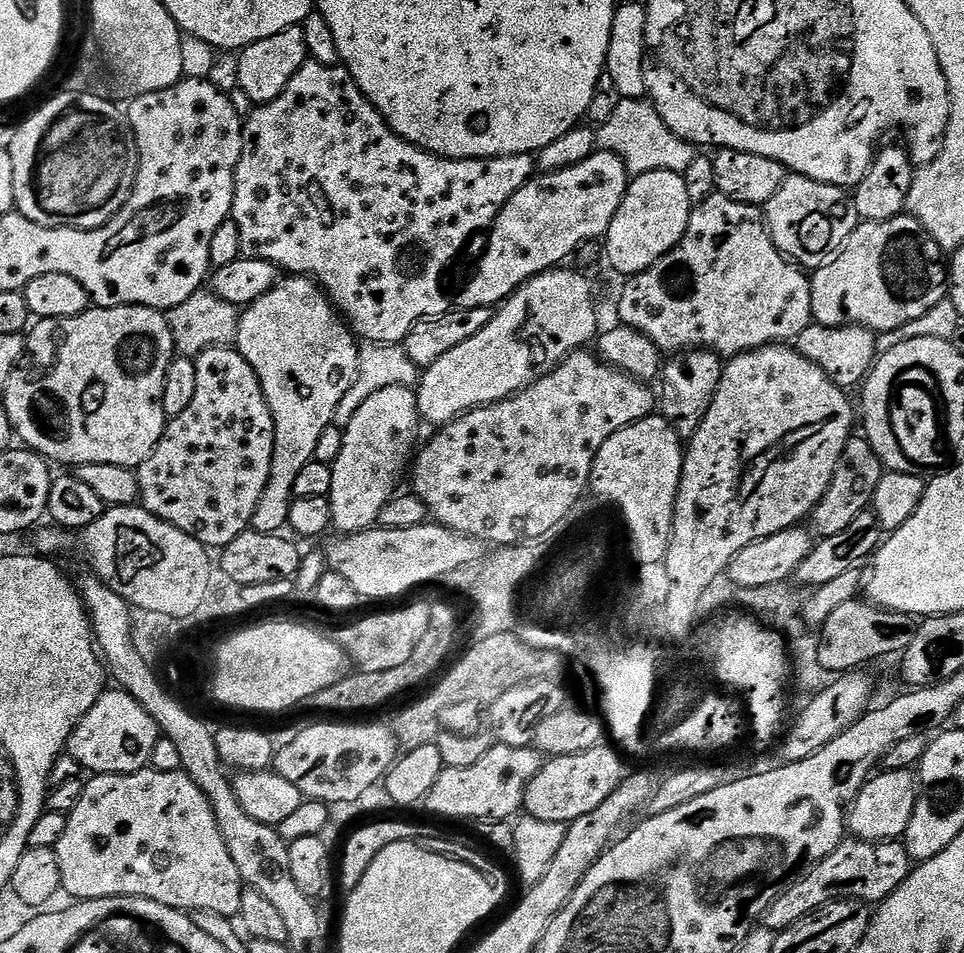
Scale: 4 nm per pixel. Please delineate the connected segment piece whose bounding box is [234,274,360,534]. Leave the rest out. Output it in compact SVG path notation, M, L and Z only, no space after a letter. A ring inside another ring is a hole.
M292 274L292 277L281 279L271 292L266 293L262 297L258 297L252 304L247 305L239 313L239 324L237 326L234 347L236 351L242 354L242 358L246 358L246 362L250 362L250 366L254 370L254 374L258 378L258 382L262 386L262 394L266 398L266 402L270 406L270 414L274 418L274 454L270 462L270 478L266 482L266 490L262 490L262 498L258 502L258 506L252 515L251 531L256 534L276 534L283 529L288 522L290 514L290 506L294 499L292 491L294 490L294 482L298 482L298 474L302 474L302 470L306 470L306 466L313 463L318 450L318 442L322 438L322 434L327 428L333 427L336 411L342 402L342 398L350 390L350 386L354 386L356 375L360 369L360 344L354 335L351 327L342 319L339 312L336 311L331 300L327 295L309 277L299 274Z

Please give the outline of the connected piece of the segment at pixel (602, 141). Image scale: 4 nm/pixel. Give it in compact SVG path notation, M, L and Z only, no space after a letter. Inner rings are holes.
M621 99L610 121L597 129L594 142L599 151L614 153L619 157L632 176L658 169L684 174L696 157L695 147L689 141L673 135L656 108L646 100Z

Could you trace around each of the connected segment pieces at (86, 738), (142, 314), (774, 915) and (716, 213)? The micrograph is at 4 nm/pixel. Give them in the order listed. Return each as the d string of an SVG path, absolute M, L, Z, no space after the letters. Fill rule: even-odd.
M106 690L100 695L98 702L94 702L94 706L88 711L86 718L82 718L82 722L78 722L78 726L72 731L66 749L69 757L72 755L82 767L89 768L89 773L97 776L125 776L131 772L143 772L145 768L149 767L155 744L162 737L161 730L154 722L154 718L150 718L150 714L146 714L146 710L131 694L123 690L115 691Z
M118 305L117 308L89 307L81 310L76 316L62 316L58 320L41 323L41 328L36 328L26 336L26 359L10 374L2 395L2 407L10 418L10 426L17 441L27 446L31 451L40 453L45 460L60 464L105 464L119 468L139 469L144 461L158 446L166 427L166 417L162 406L162 390L166 382L166 370L172 365L175 342L172 340L171 326L168 325L167 315L156 308L147 308L144 305Z
M855 838L845 839L825 860L813 864L805 876L782 893L762 917L763 927L773 934L785 932L803 916L838 900L854 900L869 906L879 905L910 875L910 857L903 843L872 843Z
M711 194L706 197L703 203L695 205L692 209L690 222L686 226L686 234L680 239L679 244L662 257L659 262L652 264L647 271L631 277L625 284L628 285L625 286L624 293L620 296L619 323L647 336L664 354L679 354L685 350L707 350L720 358L741 356L744 352L755 351L756 348L780 346L785 342L795 341L796 337L803 334L814 320L812 314L812 282L809 273L799 264L789 260L776 247L776 244L772 241L772 235L768 233L765 217L757 205L744 204L741 200L731 196Z

